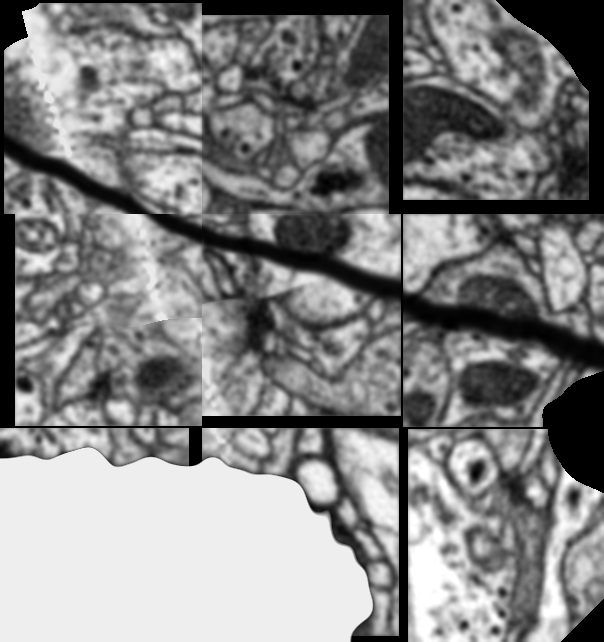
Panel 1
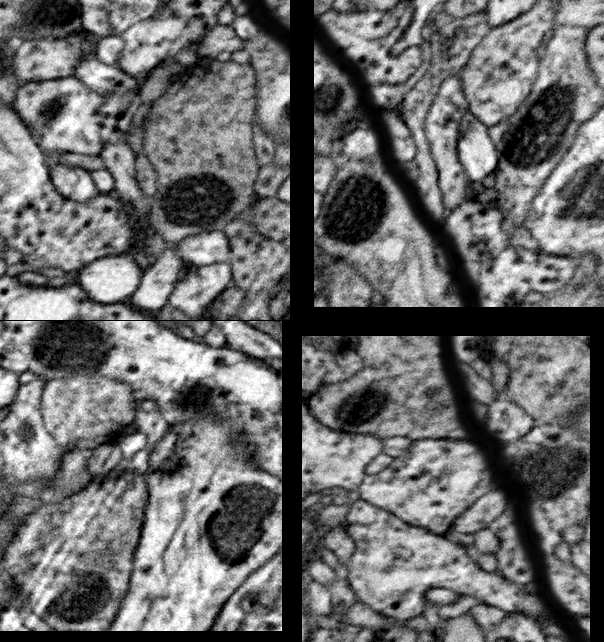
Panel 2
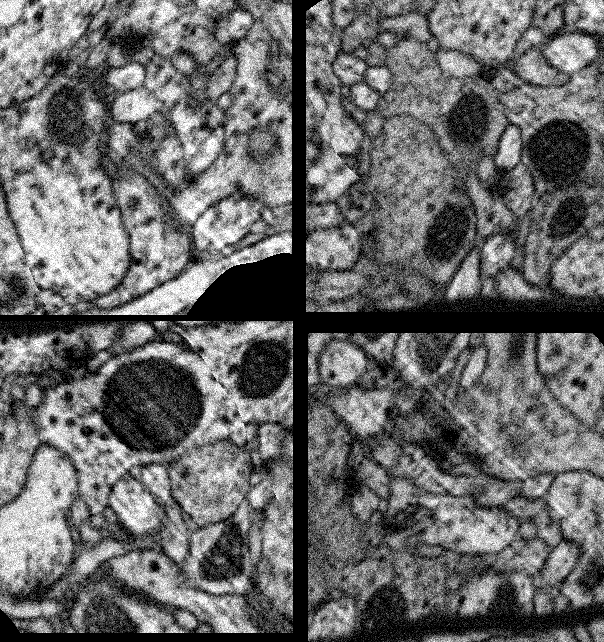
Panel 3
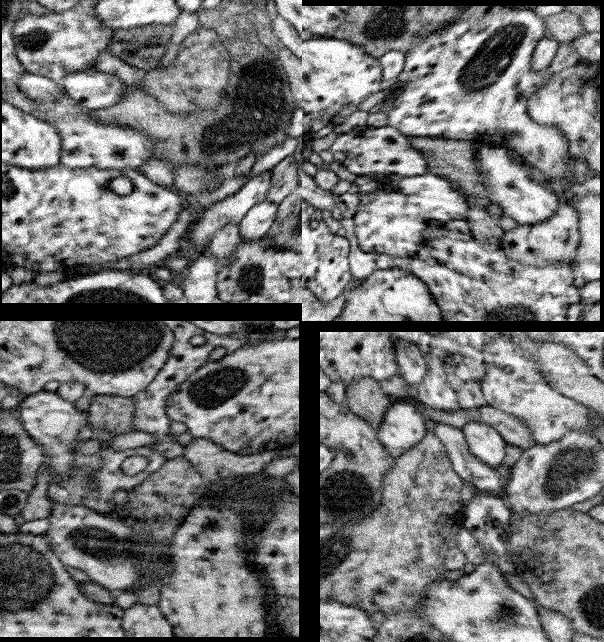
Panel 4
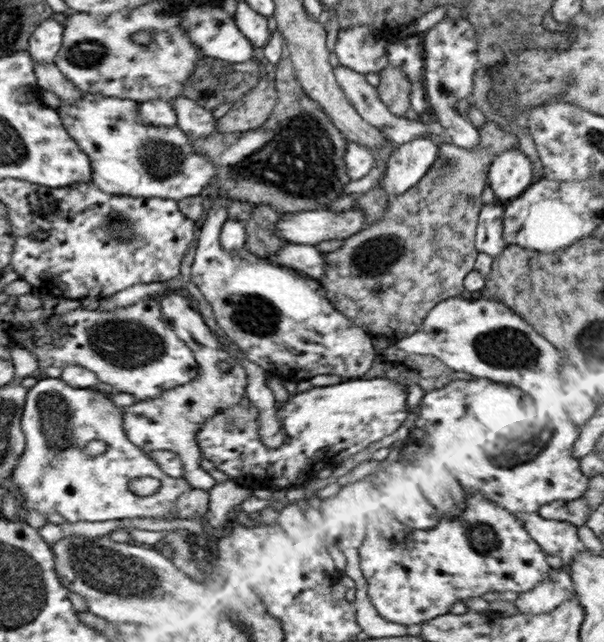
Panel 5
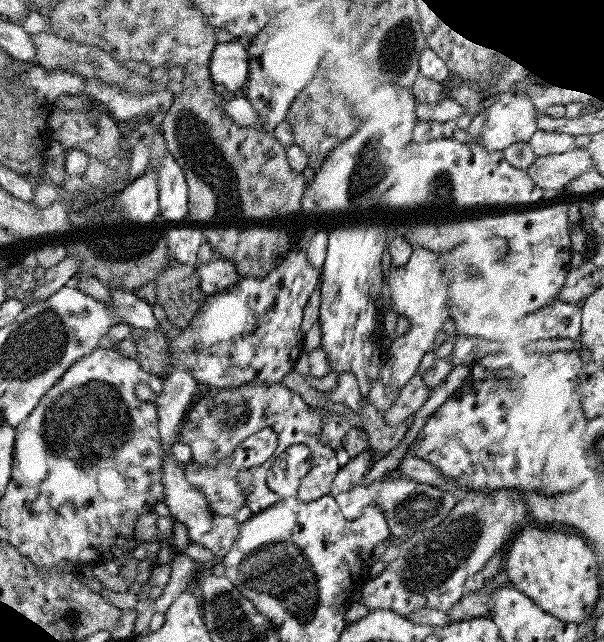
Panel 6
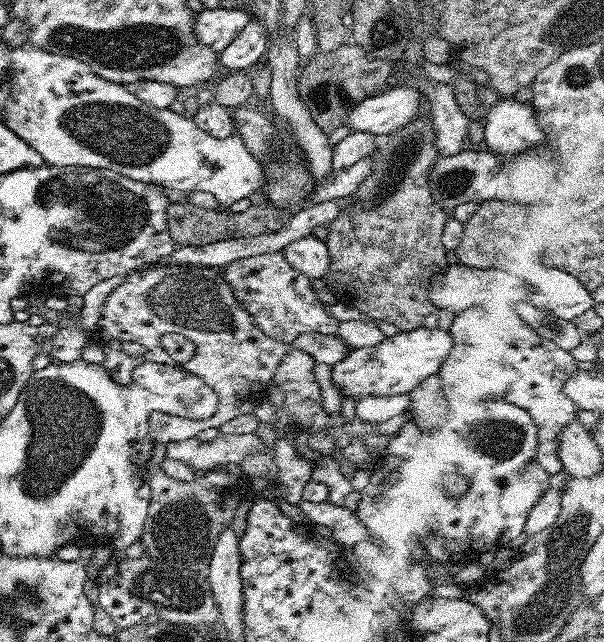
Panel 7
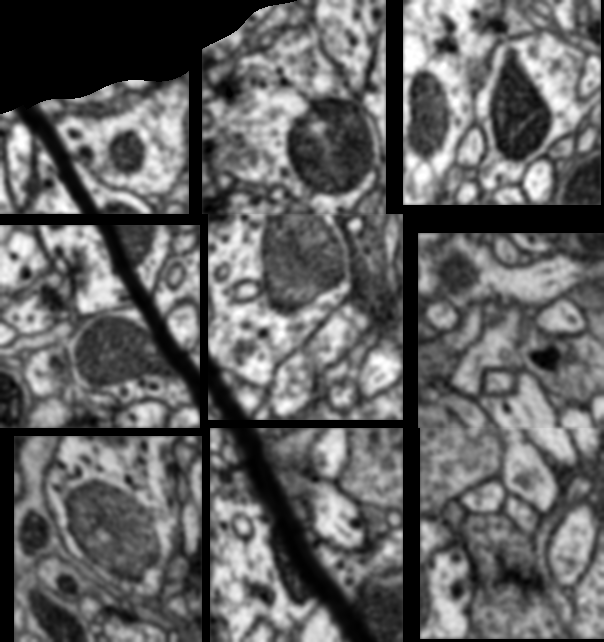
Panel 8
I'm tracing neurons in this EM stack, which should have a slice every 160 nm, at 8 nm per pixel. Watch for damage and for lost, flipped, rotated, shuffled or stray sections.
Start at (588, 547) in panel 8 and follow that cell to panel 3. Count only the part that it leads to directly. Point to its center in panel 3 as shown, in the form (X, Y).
(341, 364)

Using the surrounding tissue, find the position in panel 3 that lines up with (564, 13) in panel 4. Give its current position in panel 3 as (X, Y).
(541, 535)

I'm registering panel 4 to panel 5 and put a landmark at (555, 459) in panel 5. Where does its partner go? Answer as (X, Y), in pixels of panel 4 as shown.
(529, 56)

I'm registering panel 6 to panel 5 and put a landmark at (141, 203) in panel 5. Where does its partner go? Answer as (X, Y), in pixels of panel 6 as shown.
(69, 379)

